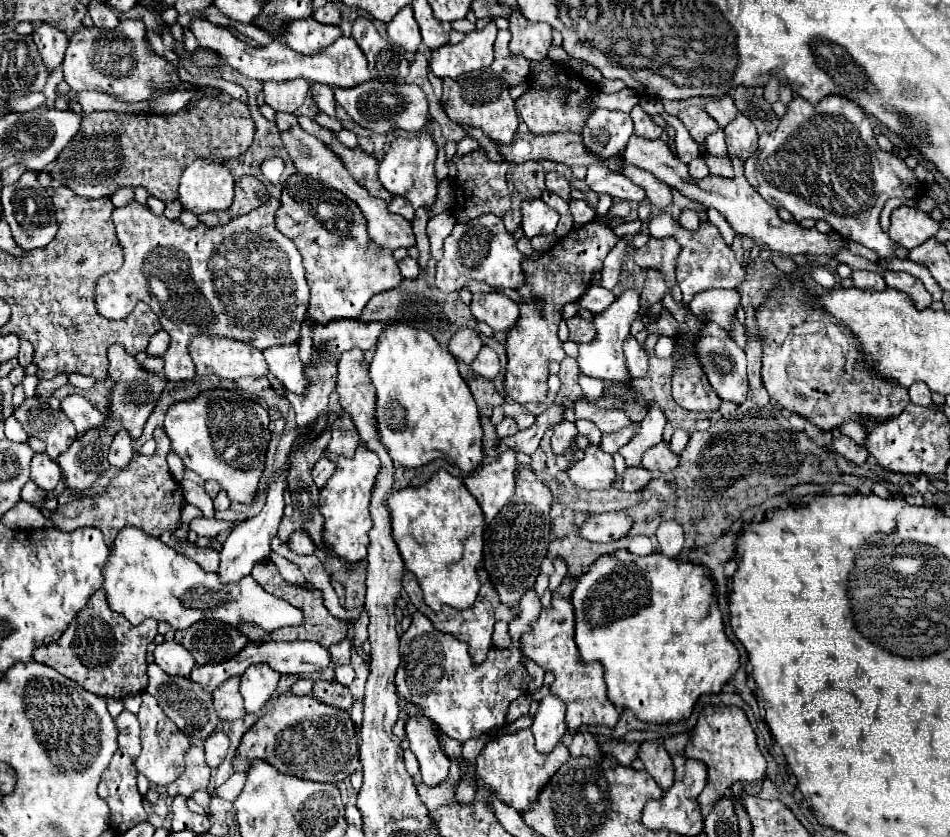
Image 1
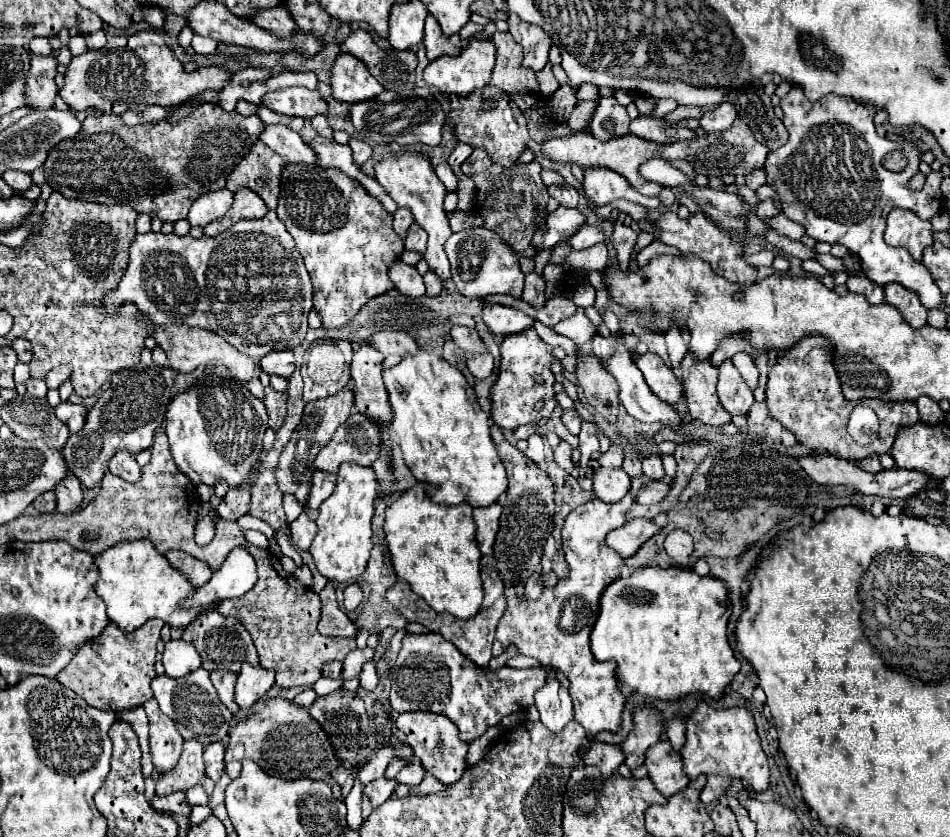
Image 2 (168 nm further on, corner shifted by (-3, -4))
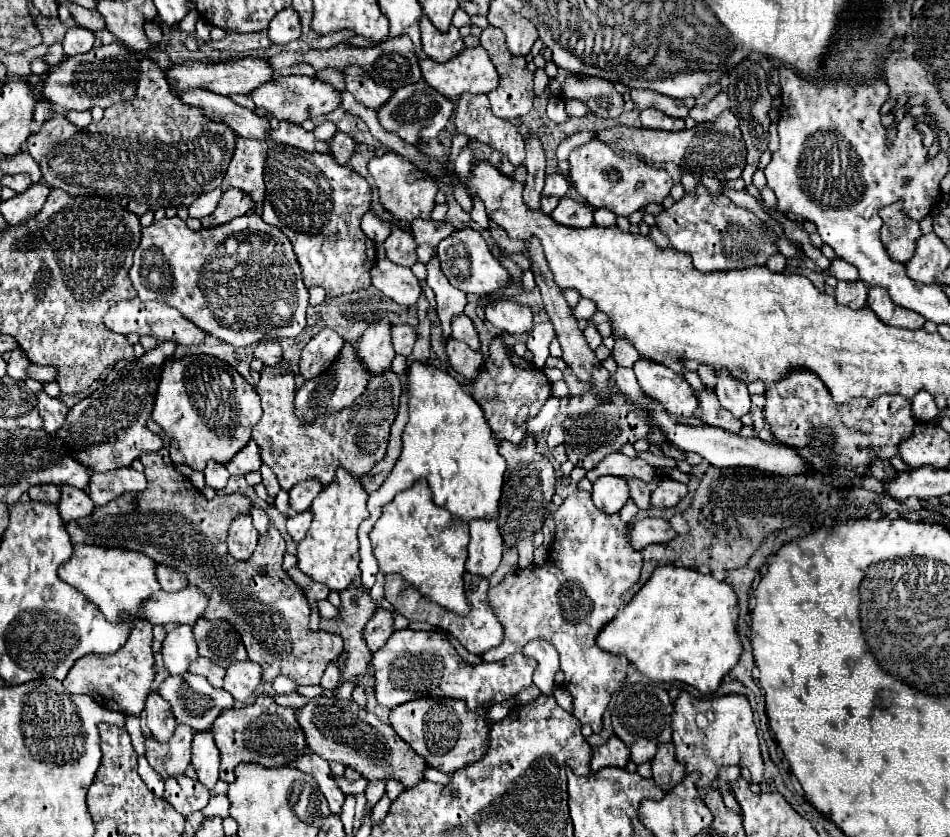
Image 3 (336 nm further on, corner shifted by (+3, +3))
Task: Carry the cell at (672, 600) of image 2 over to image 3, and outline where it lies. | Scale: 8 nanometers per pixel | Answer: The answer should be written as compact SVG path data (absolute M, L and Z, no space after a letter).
M660 566L654 570L652 578L644 584L644 588L640 588L640 592L632 598L630 604L626 604L620 614L610 622L606 624L606 630L602 630L598 634L598 646L606 652L612 652L612 654L624 654L642 674L646 674L650 680L654 682L670 682L670 680L680 680L680 682L686 682L690 686L694 686L696 690L700 692L706 692L706 694L712 694L718 690L722 678L736 666L740 654L742 654L742 642L738 638L738 632L736 632L736 626L738 626L738 596L736 592L730 588L730 584L726 582L718 582L712 574L702 574L698 570L690 570L690 568L678 568L678 566Z

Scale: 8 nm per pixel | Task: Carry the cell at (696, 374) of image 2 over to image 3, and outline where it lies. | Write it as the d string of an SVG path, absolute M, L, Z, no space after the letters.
M702 390L696 394L700 400L700 410L702 410L702 420L708 426L718 426L726 432L738 434L742 428L742 422L734 416L730 416L730 412L726 412L720 404L718 398L714 396L714 390Z

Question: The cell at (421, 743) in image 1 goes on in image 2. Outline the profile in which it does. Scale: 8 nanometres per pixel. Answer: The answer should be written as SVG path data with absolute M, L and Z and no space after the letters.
M424 711L400 713L394 725L398 731L404 733L406 743L414 749L414 757L422 763L426 773L430 773L432 777L436 777L438 781L446 785L452 785L462 777L468 745L460 743L456 729L452 727L452 723L448 723L448 719L444 719L444 715L432 715L428 711L426 713Z

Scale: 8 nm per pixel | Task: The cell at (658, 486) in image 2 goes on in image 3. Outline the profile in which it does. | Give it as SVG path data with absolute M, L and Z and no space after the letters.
M666 478L654 492L652 492L652 506L654 508L674 508L680 500L688 494L688 486L676 480Z

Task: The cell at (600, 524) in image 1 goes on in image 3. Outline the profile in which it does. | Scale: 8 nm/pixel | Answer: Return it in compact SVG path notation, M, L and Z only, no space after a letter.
M644 518L630 526L630 540L634 540L634 548L642 550L650 544L668 544L676 538L674 528L668 520L662 518Z

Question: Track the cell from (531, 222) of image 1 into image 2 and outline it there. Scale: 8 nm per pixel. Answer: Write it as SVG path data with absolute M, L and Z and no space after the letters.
M558 207L554 213L546 217L546 227L534 233L532 245L540 249L550 249L558 241L574 235L580 225L584 225L586 219L578 209L568 209L568 207Z

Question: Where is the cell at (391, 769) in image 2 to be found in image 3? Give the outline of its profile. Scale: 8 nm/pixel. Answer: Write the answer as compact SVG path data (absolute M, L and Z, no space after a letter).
M376 780L373 782L373 788L366 789L365 797L366 797L366 810L372 810L375 804L381 799L383 794L385 793L386 782L384 780Z

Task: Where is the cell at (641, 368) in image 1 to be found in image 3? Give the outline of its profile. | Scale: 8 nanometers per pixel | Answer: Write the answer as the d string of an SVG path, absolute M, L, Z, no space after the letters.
M638 360L634 372L644 394L660 402L670 416L692 418L698 412L698 398L688 382L662 364L650 364L650 360Z

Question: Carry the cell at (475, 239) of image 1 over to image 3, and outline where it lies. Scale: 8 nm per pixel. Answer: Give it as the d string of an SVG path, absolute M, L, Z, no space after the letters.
M470 228L458 230L458 232L454 232L454 236L448 236L446 240L442 240L438 244L438 260L440 260L440 268L442 268L444 276L450 280L452 286L460 288L462 292L472 292L472 294L484 296L494 290L506 288L510 282L510 274L492 256L482 234L476 230L470 230Z

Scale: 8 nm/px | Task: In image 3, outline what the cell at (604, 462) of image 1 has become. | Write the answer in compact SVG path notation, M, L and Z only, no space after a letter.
M602 476L594 482L592 500L604 514L618 514L626 506L628 498L630 494L626 480L618 480L616 476Z

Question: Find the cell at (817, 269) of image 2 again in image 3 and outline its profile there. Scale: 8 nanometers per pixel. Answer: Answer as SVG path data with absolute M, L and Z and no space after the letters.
M832 260L830 272L832 272L832 276L836 276L838 280L848 280L848 282L860 280L858 270L856 270L852 264L846 264L844 260Z

